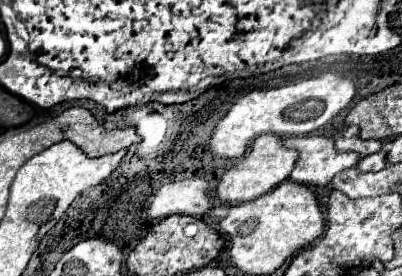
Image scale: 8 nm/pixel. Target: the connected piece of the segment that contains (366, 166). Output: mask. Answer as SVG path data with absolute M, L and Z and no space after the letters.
M386 146L380 150L380 152L376 152L376 154L372 154L372 156L366 156L366 158L362 158L362 162L358 162L358 170L362 170L362 172L370 172L370 170L380 170L380 168L384 168L386 166L386 160L384 160L384 156L386 156Z

